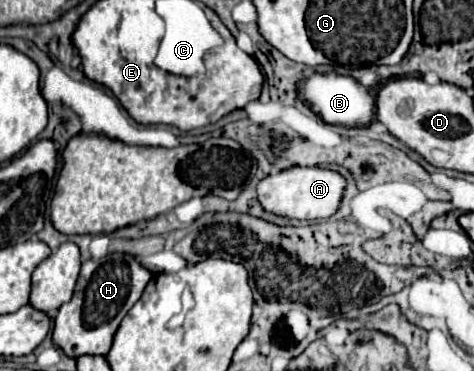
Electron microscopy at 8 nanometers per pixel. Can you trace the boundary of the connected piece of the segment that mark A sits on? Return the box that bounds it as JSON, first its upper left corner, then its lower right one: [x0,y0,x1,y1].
[258,166,346,220]

